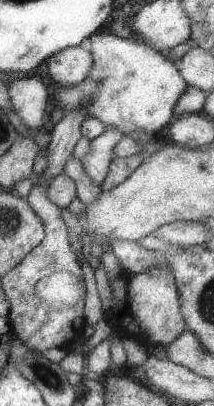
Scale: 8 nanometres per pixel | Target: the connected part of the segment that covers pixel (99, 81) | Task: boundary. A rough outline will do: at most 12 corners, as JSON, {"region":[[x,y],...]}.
{"region":[[95,33],[96,58],[57,104],[129,136],[171,124],[190,84],[134,36]]}

